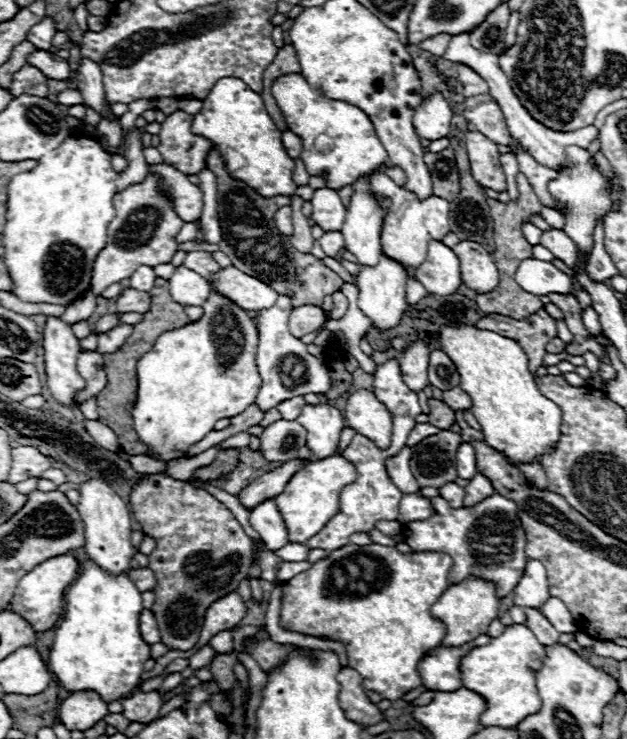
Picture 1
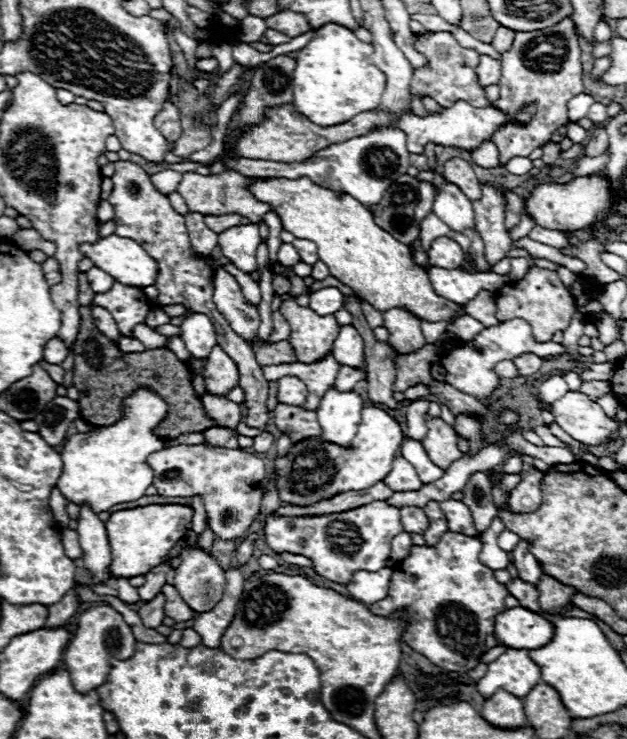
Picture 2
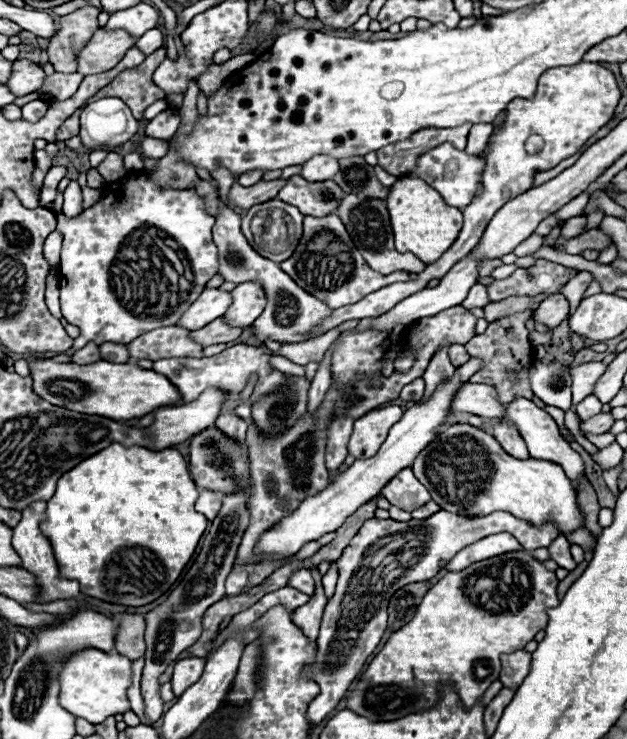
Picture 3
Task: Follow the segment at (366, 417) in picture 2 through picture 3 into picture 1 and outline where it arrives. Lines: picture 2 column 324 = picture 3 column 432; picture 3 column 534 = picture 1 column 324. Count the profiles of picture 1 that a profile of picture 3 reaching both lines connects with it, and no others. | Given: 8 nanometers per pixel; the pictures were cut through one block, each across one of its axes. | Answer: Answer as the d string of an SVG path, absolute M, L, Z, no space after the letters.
M330 456L302 466L286 484L284 492L274 498L276 506L280 508L280 514L284 516L288 540L292 544L304 544L308 538L316 536L316 532L320 532L320 528L324 528L324 524L338 512L340 490L352 480L356 480L356 470L342 456Z

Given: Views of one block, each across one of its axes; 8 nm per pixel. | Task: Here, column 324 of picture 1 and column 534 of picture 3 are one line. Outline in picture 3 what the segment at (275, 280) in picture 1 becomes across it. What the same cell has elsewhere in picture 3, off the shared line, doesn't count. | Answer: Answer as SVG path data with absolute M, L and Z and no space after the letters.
M538 260L530 268L518 268L504 280L496 280L488 286L488 294L492 302L500 302L510 296L536 296L536 294L556 294L560 286L564 286L576 270L564 268L560 264Z

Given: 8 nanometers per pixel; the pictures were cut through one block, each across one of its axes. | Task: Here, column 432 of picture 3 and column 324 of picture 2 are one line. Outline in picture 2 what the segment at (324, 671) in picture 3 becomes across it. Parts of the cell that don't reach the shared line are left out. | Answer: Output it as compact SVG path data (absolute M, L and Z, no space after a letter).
M374 500L366 506L338 512L338 514L324 514L324 516L276 516L270 514L266 518L264 536L266 544L282 554L300 554L314 562L314 570L338 584L348 584L352 572L356 570L380 570L384 568L390 556L390 542L396 534L400 534L400 508L384 502Z

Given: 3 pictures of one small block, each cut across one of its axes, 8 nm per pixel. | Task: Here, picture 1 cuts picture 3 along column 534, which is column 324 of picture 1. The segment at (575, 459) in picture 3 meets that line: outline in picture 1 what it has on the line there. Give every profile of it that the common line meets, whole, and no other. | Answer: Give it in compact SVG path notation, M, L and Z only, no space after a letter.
M306 404L298 422L306 428L306 446L312 450L314 458L328 458L338 454L340 432L346 426L346 420L340 410L328 404L310 406Z

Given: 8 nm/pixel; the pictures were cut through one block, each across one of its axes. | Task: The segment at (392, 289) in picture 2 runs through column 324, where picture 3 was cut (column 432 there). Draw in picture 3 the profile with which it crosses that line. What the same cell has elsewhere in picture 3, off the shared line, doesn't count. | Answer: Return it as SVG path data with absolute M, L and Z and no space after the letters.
M404 176L392 188L386 200L390 222L396 238L398 252L412 252L424 264L436 262L458 238L462 228L462 212L458 208L450 208L444 204L442 196L430 188L424 180Z

